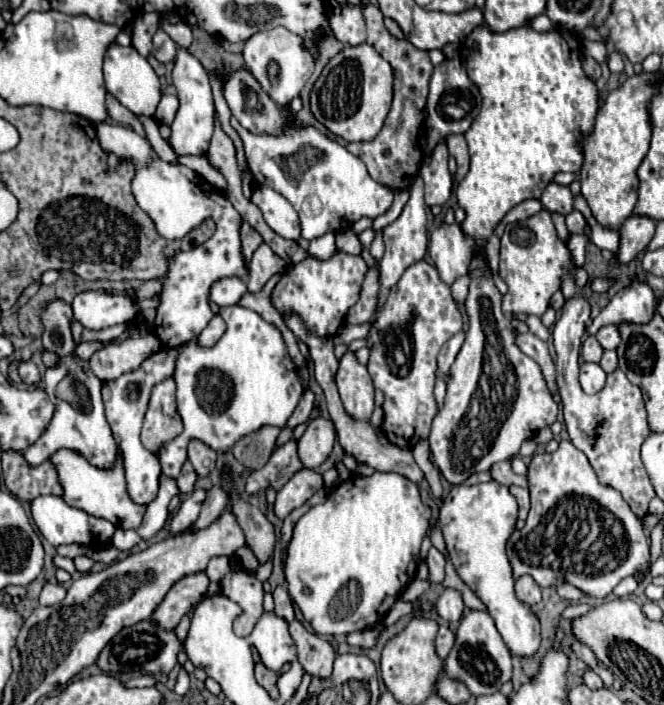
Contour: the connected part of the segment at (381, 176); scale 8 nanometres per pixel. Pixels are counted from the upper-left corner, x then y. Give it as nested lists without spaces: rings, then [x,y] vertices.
[[[361,2],[361,12],[367,22],[367,44],[371,44],[393,68],[393,102],[377,138],[371,142],[351,142],[347,144],[347,150],[365,162],[369,176],[373,180],[399,192],[399,190],[407,190],[413,184],[423,162],[425,116],[427,116],[425,102],[427,102],[429,78],[433,74],[433,64],[425,50],[415,50],[411,42],[399,40],[387,32],[387,28],[383,26],[383,14],[375,4]]]

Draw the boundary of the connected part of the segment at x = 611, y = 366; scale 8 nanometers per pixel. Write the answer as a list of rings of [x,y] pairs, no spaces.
[[[605,350],[605,354],[603,354],[599,364],[601,364],[601,368],[605,372],[613,372],[617,368],[617,354],[615,354],[615,350]]]

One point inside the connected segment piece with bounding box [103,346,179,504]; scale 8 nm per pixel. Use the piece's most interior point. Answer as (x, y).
(126, 398)

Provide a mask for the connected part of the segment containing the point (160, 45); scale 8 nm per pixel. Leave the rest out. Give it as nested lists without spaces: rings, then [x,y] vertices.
[[[159,28],[157,34],[153,36],[153,56],[159,62],[167,64],[167,62],[171,62],[175,58],[175,50],[177,50],[177,44]]]

